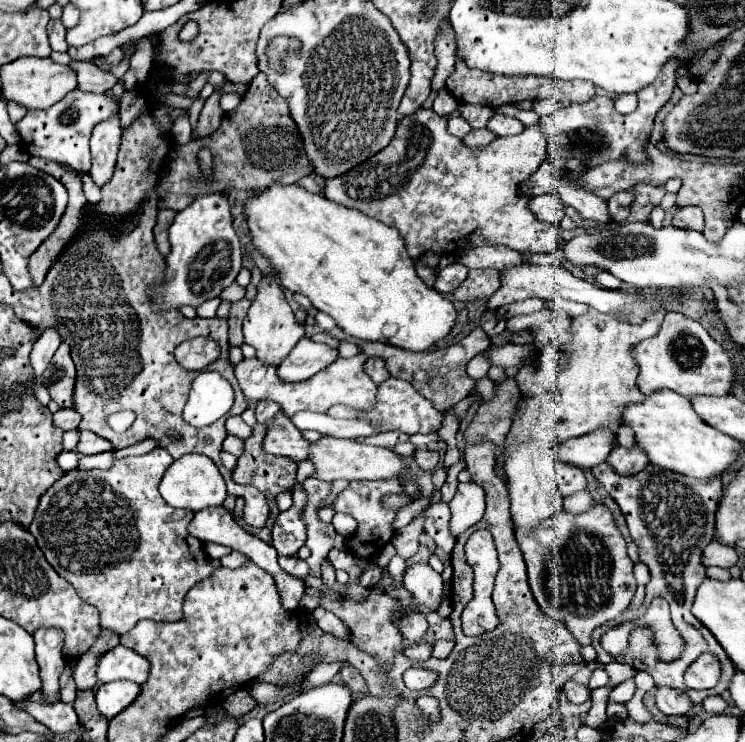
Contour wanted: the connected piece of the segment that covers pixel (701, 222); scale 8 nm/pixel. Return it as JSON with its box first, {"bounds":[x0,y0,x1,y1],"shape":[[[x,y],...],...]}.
{"bounds":[673,207,705,231],"shape":[[[681,207],[681,209],[677,209],[677,213],[673,215],[673,225],[679,227],[679,229],[703,231],[703,227],[705,227],[705,217],[703,217],[701,209],[697,209],[697,207]]]}

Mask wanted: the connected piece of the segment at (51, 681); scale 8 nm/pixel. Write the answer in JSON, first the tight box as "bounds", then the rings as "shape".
{"bounds":[35,629,65,703],"shape":[[[37,629],[35,637],[35,653],[41,675],[41,695],[47,703],[59,701],[59,675],[65,669],[65,659],[61,657],[63,633],[59,629]]]}

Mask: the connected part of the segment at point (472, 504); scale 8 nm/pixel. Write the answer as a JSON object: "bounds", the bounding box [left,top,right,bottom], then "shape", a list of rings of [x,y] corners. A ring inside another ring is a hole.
{"bounds":[449,481,485,537],"shape":[[[469,481],[459,483],[455,497],[449,503],[451,507],[451,533],[459,537],[467,527],[473,527],[485,513],[485,491]]]}

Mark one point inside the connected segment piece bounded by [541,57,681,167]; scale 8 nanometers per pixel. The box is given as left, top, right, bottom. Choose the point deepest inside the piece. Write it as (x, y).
(594, 131)

